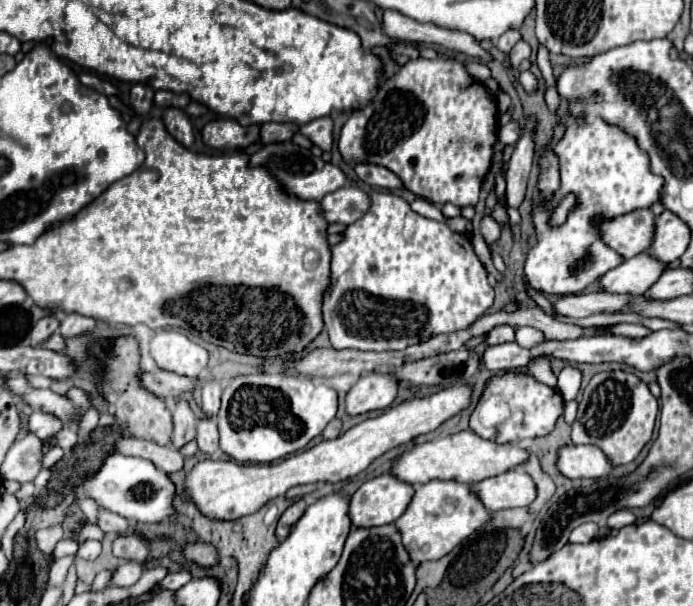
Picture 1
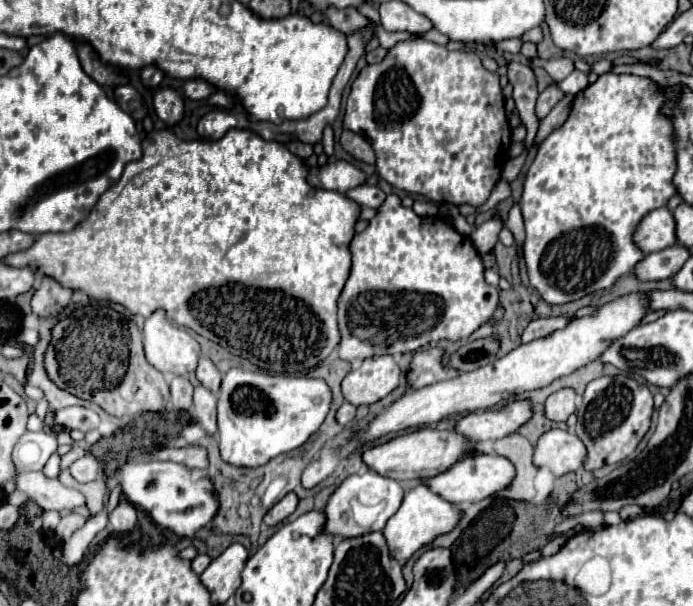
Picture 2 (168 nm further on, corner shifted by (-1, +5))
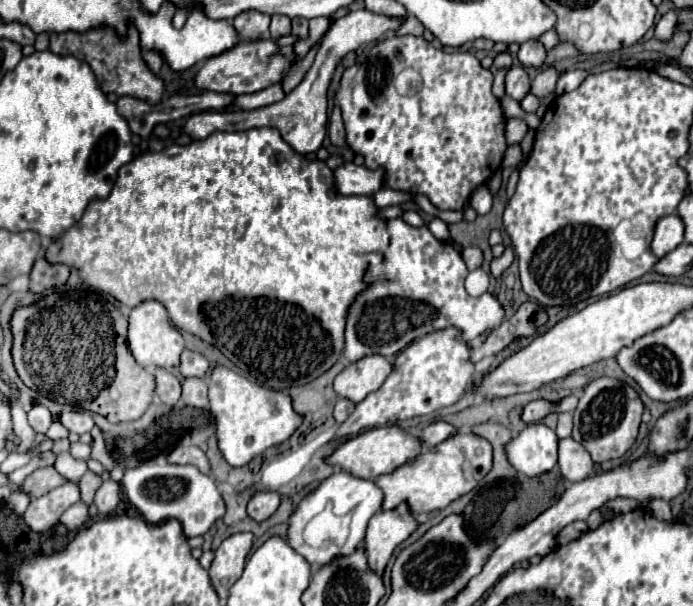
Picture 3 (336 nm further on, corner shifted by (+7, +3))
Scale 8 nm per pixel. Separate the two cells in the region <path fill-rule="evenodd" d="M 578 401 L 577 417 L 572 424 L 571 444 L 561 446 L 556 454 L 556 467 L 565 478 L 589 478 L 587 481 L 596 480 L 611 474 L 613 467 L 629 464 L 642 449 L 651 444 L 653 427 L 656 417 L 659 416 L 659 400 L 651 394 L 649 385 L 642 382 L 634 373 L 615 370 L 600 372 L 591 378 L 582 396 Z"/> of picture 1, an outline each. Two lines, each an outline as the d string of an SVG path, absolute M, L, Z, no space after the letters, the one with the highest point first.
M621 369L600 372L591 378L582 397L583 400L578 401L577 417L572 424L572 443L597 446L605 453L608 461L613 462L613 467L629 464L647 444L651 444L653 427L659 416L659 400L651 394L649 385L642 382L636 374Z
M571 443L557 450L556 467L565 478L591 481L611 474L613 462L597 446Z

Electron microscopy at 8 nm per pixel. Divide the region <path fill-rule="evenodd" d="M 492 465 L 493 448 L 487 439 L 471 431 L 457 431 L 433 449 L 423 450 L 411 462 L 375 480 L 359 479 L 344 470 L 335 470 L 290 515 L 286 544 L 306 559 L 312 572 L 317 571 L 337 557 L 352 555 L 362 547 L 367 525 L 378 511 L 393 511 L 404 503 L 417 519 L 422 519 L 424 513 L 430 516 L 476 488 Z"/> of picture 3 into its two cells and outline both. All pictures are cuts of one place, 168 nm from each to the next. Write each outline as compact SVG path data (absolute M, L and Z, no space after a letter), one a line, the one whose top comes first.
M457 431L433 449L417 454L411 462L375 479L384 495L381 510L393 511L404 503L417 519L422 519L424 513L430 516L476 488L480 480L492 470L492 465L493 448L487 439L471 431Z
M338 469L308 493L290 515L286 544L310 564L312 572L332 563L340 556L352 555L362 547L370 519L381 511L383 491L375 480L359 479Z

